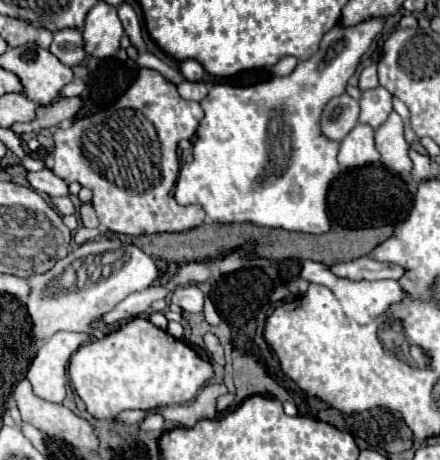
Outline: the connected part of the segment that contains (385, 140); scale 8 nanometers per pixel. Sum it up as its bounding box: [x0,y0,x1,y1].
[375,111,411,175]

